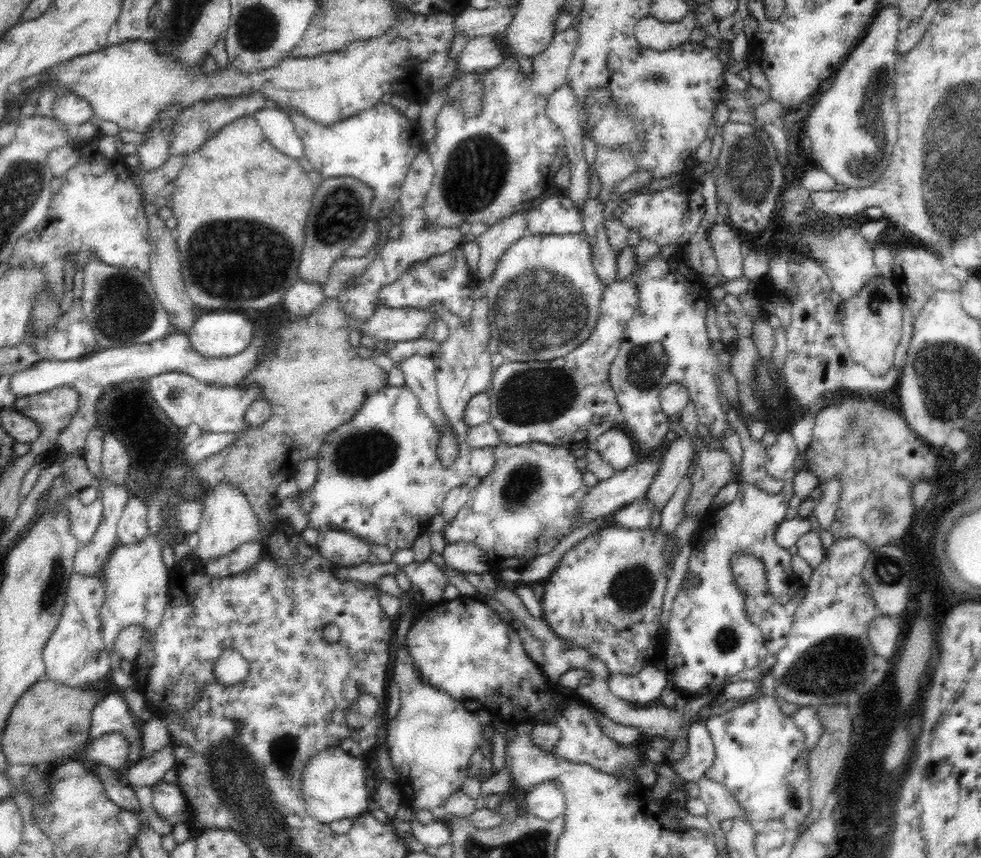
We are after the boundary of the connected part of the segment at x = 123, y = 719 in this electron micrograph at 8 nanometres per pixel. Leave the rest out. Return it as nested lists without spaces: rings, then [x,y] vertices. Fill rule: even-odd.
[[[121,691],[109,693],[92,709],[88,744],[104,733],[118,732],[126,735],[126,739],[130,741],[128,756],[140,757],[141,731],[136,722],[137,718],[128,707]]]

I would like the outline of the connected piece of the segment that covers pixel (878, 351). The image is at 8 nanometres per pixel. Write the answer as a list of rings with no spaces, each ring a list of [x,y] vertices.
[[[872,278],[867,286],[843,303],[843,333],[853,359],[874,376],[884,376],[894,364],[895,350],[901,338],[903,307],[900,288],[892,278]]]

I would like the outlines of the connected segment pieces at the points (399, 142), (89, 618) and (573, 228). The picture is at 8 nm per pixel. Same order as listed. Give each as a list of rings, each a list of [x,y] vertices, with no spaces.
[[[382,101],[330,126],[312,121],[312,119],[305,117],[302,112],[288,111],[287,115],[302,140],[304,157],[311,162],[312,170],[316,171],[322,179],[350,176],[365,182],[372,189],[374,198],[370,205],[369,215],[370,218],[375,218],[376,226],[378,226],[379,220],[387,217],[392,212],[393,206],[399,202],[401,186],[408,170],[410,170],[411,162],[424,150],[418,121],[408,121],[404,112],[398,112],[391,103],[385,104]]]
[[[72,572],[60,622],[42,649],[44,679],[66,686],[91,687],[94,682],[111,676],[111,655],[106,651],[101,633],[100,606],[104,600],[106,587],[99,577]]]
[[[566,193],[550,195],[527,214],[527,234],[563,235],[583,232],[580,213]]]

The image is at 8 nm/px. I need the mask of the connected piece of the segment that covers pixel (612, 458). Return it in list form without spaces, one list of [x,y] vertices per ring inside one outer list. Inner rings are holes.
[[[620,426],[609,428],[606,432],[600,433],[596,450],[615,471],[624,470],[640,458],[634,450],[634,442]]]

